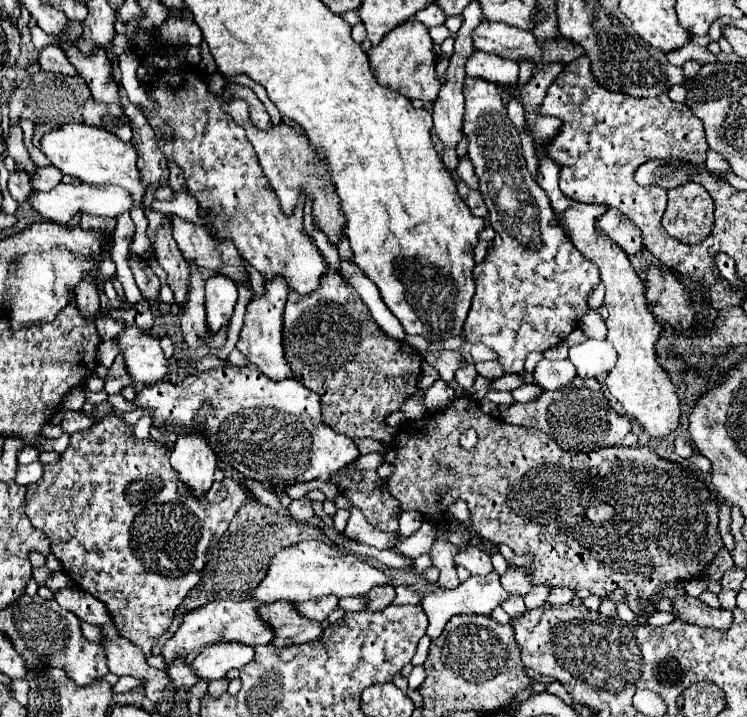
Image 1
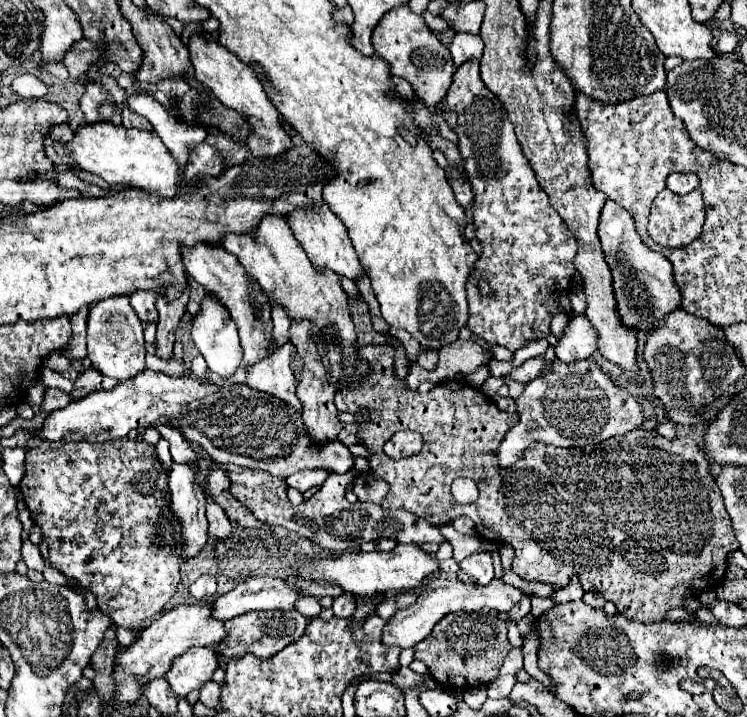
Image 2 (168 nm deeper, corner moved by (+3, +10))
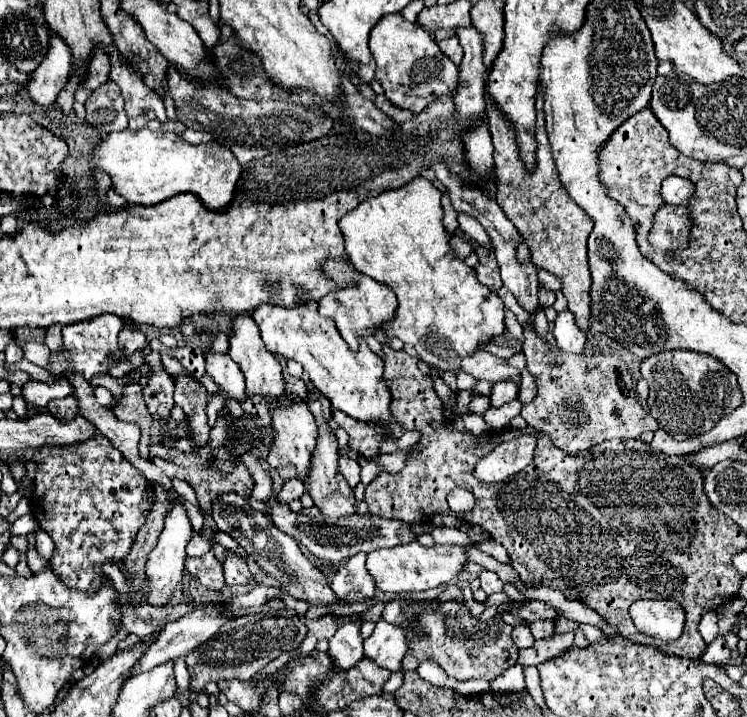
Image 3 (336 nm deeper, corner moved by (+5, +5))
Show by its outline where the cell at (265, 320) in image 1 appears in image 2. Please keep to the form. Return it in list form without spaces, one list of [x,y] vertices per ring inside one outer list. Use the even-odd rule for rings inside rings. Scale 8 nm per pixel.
[[[290,342],[274,346],[272,354],[258,360],[256,364],[246,366],[246,384],[254,390],[262,390],[280,398],[282,402],[292,404],[298,412],[300,400],[296,398],[298,376],[294,372],[294,346]]]

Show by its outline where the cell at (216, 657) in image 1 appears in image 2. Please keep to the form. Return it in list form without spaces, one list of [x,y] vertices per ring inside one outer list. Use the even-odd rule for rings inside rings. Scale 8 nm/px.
[[[204,646],[188,650],[188,654],[176,658],[166,676],[172,686],[172,692],[176,696],[186,696],[188,692],[202,688],[208,680],[212,680],[214,670],[220,666],[222,662],[218,650],[214,650],[214,646]]]

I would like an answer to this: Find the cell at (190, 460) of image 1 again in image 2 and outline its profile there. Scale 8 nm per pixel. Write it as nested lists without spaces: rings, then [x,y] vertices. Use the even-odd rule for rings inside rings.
[[[172,462],[170,466],[170,500],[172,510],[182,522],[184,554],[196,556],[208,542],[208,520],[206,520],[206,498],[204,490],[196,482],[198,468],[192,462]]]

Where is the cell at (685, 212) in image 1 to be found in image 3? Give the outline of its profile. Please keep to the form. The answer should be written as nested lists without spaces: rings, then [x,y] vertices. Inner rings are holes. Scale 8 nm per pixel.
[[[664,205],[650,231],[650,243],[660,251],[682,249],[690,239],[690,227],[692,221],[684,205]]]

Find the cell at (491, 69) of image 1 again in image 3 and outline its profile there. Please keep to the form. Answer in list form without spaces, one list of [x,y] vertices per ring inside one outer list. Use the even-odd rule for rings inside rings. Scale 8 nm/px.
[[[456,37],[438,41],[438,47],[440,47],[456,65],[460,65],[460,61],[462,61],[462,47],[460,47],[460,43],[458,43]]]

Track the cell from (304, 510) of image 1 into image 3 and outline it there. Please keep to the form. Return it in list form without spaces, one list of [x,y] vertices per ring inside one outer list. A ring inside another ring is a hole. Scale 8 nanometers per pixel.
[[[290,479],[290,481],[284,481],[284,485],[282,485],[282,489],[278,491],[278,501],[280,503],[290,503],[290,501],[294,501],[294,499],[300,499],[300,495],[306,491],[306,487],[304,487],[304,483],[300,481],[300,479]]]

